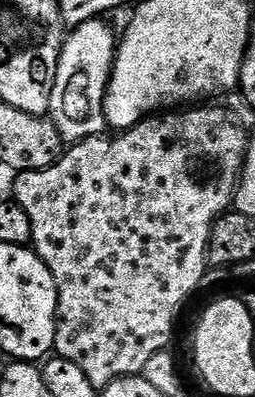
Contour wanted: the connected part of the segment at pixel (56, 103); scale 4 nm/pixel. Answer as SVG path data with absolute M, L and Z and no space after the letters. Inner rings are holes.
M103 18L86 21L71 28L64 40L52 90L50 118L58 133L69 144L78 143L81 139L103 136L106 131L104 93L108 90L108 78L112 76L112 61L118 46L118 35L104 22Z

